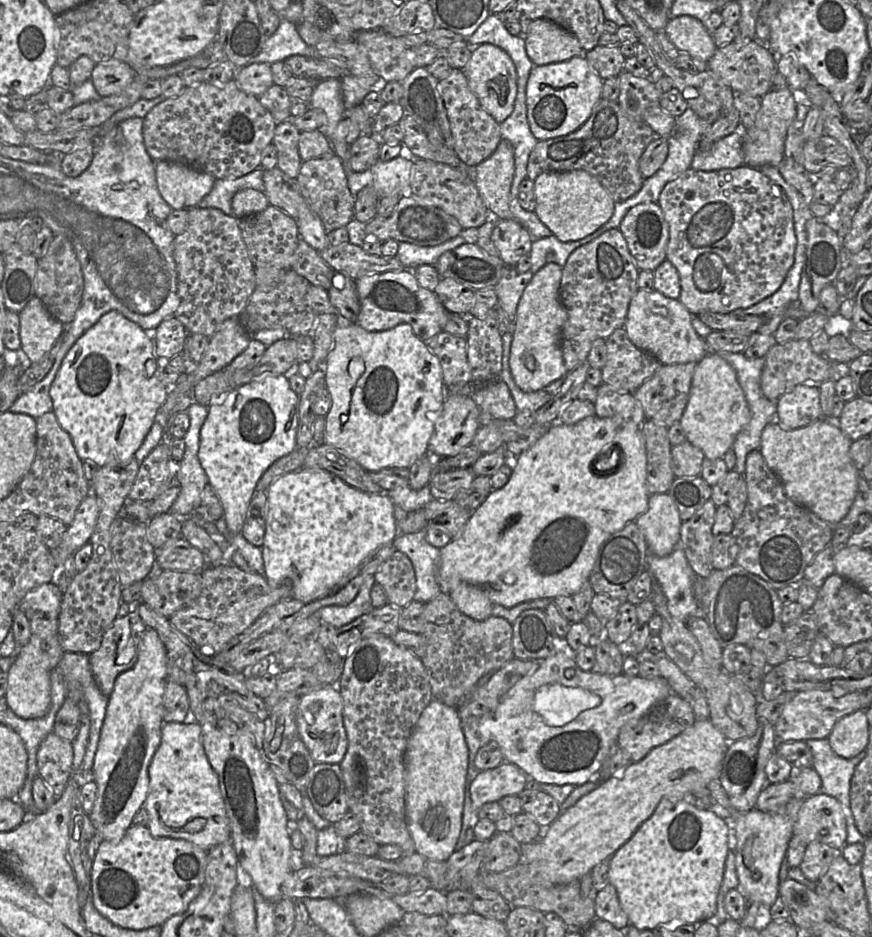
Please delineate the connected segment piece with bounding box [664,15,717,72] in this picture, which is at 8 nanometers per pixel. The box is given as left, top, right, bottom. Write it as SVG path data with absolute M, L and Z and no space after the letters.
M689 15L670 18L664 32L680 53L687 53L692 58L699 72L707 70L708 61L715 54L717 47L712 39L712 34L708 33L702 21Z

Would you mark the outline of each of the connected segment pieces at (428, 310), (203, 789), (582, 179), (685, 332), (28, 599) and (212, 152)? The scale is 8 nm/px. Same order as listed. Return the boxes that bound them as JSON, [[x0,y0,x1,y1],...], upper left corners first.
[[355,270,450,342],[142,722,231,852],[534,170,615,242],[624,289,712,364],[15,582,63,619],[143,79,276,179]]

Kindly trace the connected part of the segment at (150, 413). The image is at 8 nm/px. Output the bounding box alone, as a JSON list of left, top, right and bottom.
[50,310,168,467]

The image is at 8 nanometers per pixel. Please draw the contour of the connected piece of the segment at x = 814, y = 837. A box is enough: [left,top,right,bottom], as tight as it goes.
[793,793,846,849]

